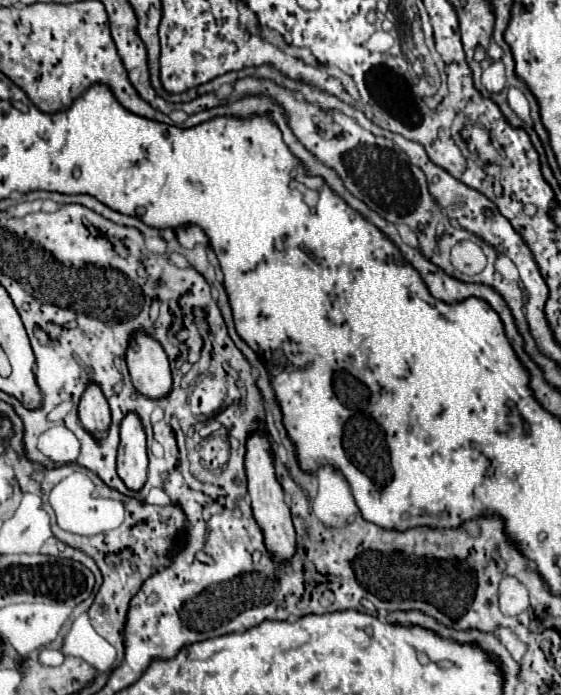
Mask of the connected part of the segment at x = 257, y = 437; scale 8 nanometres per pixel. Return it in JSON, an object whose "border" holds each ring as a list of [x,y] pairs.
{"border":[[[251,434],[249,436],[245,466],[247,466],[247,478],[249,478],[251,510],[253,510],[255,522],[263,530],[263,544],[265,544],[267,552],[271,554],[271,558],[277,564],[285,564],[295,554],[295,528],[293,528],[293,522],[291,522],[289,506],[285,504],[285,492],[281,490],[281,484],[275,478],[273,456],[271,456],[271,450],[269,450],[265,434]]]}

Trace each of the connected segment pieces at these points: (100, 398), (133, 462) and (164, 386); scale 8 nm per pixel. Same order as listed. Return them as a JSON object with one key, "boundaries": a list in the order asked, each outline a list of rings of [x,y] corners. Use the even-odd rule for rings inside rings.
{"boundaries":[[[[91,384],[85,390],[79,404],[79,420],[91,436],[109,430],[109,424],[111,424],[109,404],[105,402],[105,396],[101,394],[101,388],[97,384]]],[[[127,414],[121,422],[117,474],[123,480],[123,484],[133,492],[139,492],[147,480],[145,430],[137,414]]],[[[145,332],[133,336],[127,350],[127,368],[137,392],[153,400],[169,396],[173,380],[167,354],[163,346]]]]}

